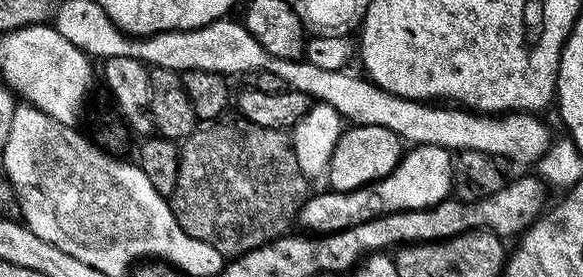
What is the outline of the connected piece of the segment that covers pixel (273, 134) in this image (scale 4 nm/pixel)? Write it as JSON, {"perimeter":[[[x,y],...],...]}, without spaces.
{"perimeter":[[[227,114],[195,128],[187,140],[181,141],[178,153],[180,174],[176,190],[169,197],[170,209],[188,235],[208,242],[224,258],[243,256],[277,236],[287,235],[290,223],[297,221],[298,211],[308,199],[308,177],[300,170],[300,162],[296,162],[291,133],[281,128],[256,126],[256,122],[240,114]]]}

